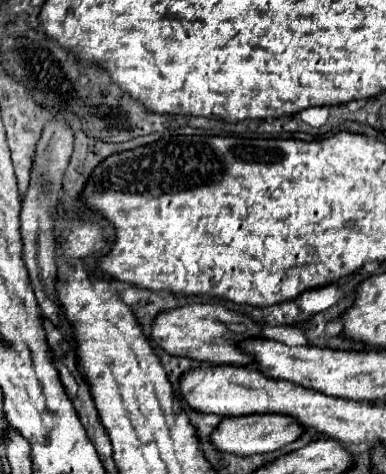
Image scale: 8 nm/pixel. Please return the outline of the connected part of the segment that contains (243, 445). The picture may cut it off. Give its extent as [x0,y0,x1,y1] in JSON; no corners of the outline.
[210,414,302,456]

